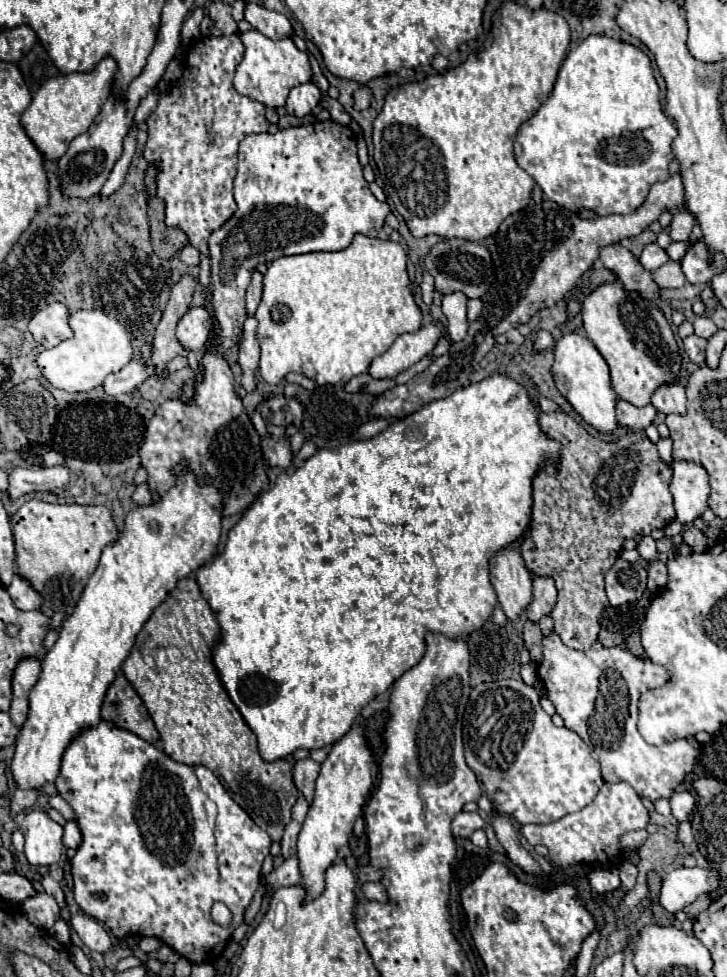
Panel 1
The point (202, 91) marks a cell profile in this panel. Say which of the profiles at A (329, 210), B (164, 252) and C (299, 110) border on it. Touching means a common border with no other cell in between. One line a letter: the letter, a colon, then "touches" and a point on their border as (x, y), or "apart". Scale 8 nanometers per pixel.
A: touches (221, 226)
B: touches (164, 207)
C: apart

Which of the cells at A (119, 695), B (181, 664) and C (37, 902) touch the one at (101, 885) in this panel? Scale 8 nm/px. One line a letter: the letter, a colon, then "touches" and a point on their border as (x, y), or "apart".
A: touches (127, 730)
B: touches (224, 787)
C: apart

